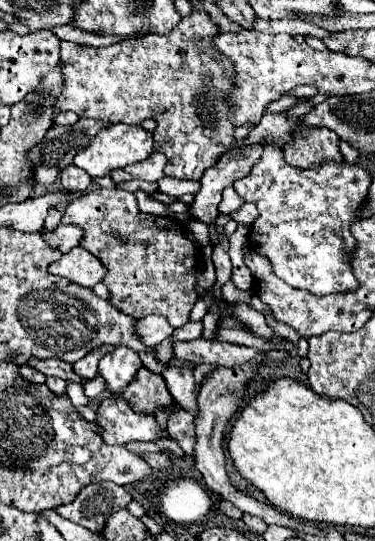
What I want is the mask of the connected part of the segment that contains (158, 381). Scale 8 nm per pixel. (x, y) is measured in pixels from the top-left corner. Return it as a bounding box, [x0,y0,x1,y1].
[123,367,173,415]

